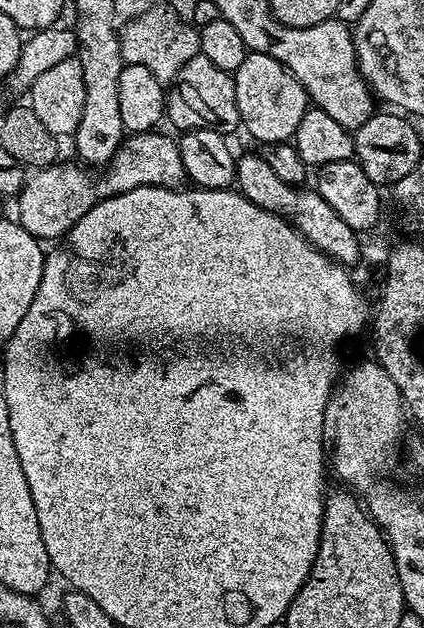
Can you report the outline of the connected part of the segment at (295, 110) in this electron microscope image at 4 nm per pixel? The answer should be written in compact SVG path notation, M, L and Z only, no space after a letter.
M246 52L243 63L239 63L239 67L232 75L235 83L235 103L239 107L243 129L261 145L277 145L280 141L292 142L305 110L311 105L309 96L305 94L305 89L299 83L299 79L295 79L292 71L283 67L283 63L276 61L269 53Z

